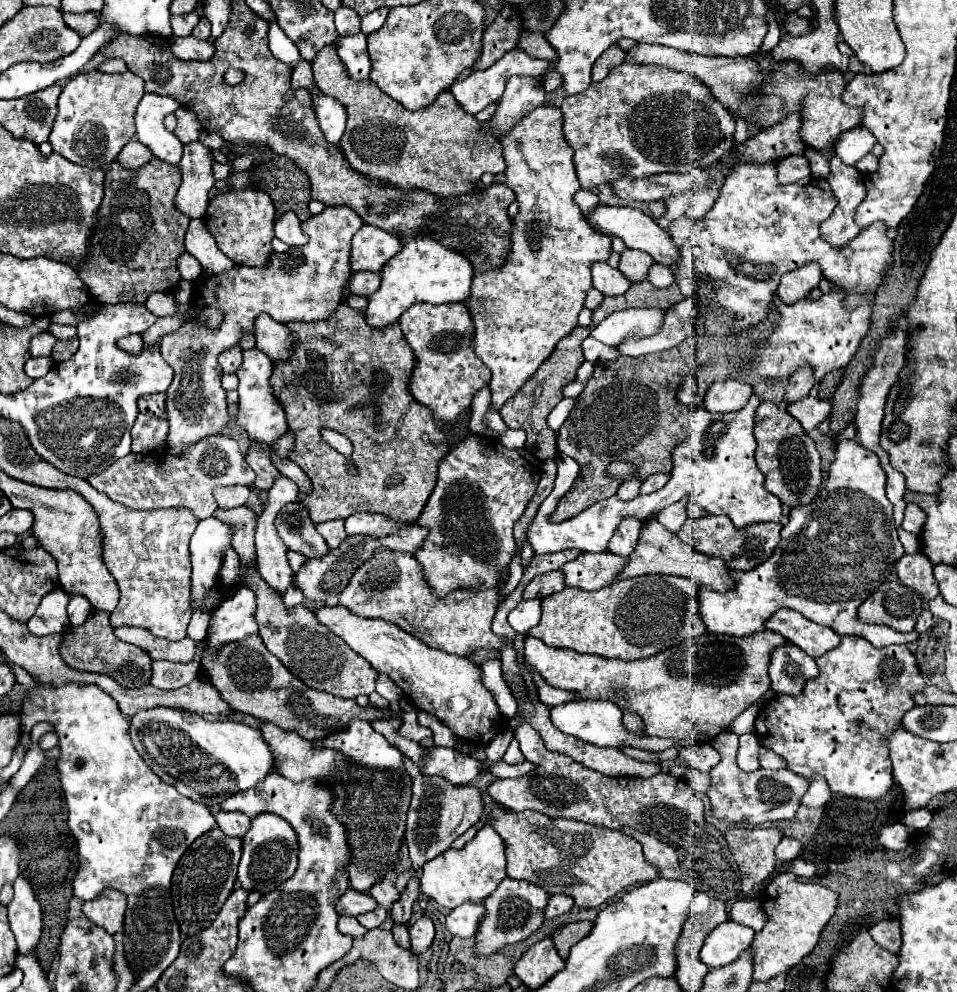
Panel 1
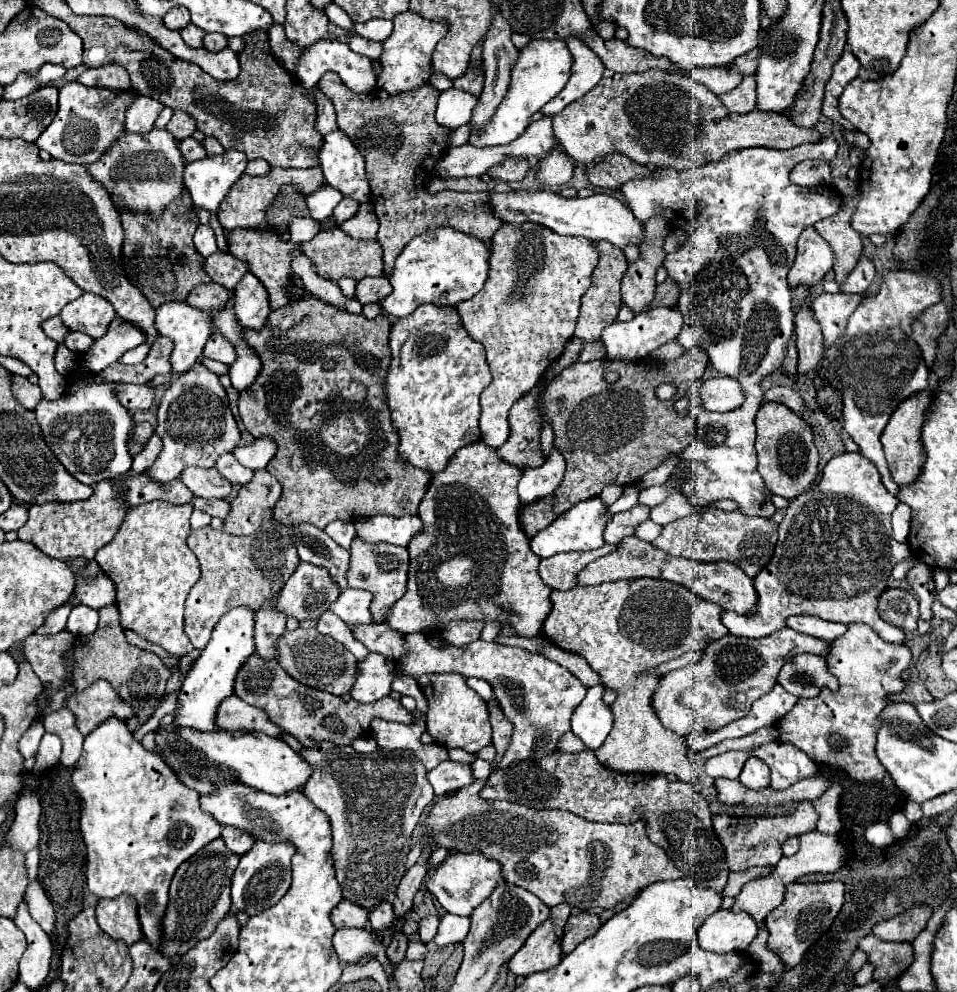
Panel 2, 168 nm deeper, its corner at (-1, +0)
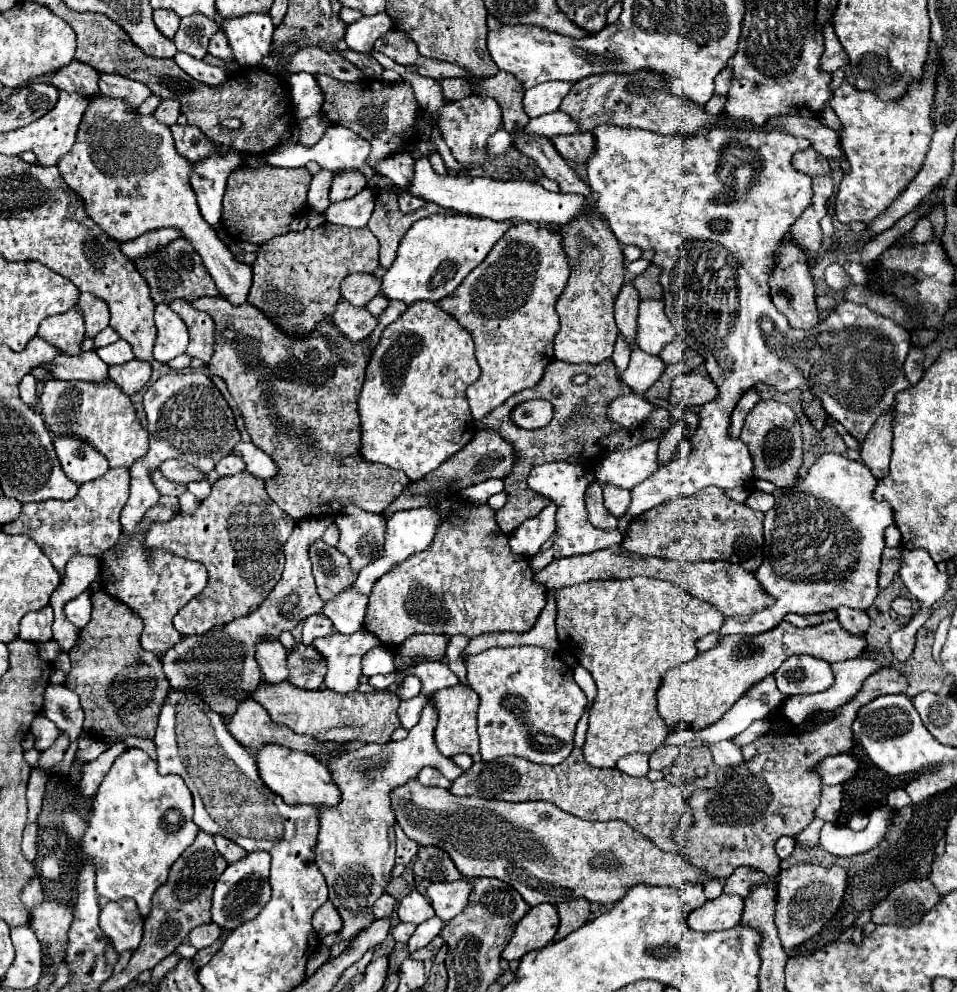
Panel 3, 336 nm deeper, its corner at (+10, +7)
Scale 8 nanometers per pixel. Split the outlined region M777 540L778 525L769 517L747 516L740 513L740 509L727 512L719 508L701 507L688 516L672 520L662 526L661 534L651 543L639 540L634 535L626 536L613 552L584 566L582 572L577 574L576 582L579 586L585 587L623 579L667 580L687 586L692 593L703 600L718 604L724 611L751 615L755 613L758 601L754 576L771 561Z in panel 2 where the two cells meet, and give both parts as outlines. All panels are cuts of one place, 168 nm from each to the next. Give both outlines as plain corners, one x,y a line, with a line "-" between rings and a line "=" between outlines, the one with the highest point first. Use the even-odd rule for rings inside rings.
701,507
691,514
681,517
665,526
653,542
655,549
671,554
671,557
683,557
695,562
733,562
750,578
757,576
766,568
778,540
778,525
769,517
747,516
735,511
719,508
=
634,535
623,538
623,541
619,542
619,545
610,554
584,566
582,572
577,574
577,577
576,582
581,587
596,586
596,584
623,579
649,578
667,580
687,586
692,593
697,594
703,600
718,604
724,611
741,615
755,613
758,601
754,578
750,578
733,562
703,563
683,557
671,557
671,554
655,549
652,544
639,540

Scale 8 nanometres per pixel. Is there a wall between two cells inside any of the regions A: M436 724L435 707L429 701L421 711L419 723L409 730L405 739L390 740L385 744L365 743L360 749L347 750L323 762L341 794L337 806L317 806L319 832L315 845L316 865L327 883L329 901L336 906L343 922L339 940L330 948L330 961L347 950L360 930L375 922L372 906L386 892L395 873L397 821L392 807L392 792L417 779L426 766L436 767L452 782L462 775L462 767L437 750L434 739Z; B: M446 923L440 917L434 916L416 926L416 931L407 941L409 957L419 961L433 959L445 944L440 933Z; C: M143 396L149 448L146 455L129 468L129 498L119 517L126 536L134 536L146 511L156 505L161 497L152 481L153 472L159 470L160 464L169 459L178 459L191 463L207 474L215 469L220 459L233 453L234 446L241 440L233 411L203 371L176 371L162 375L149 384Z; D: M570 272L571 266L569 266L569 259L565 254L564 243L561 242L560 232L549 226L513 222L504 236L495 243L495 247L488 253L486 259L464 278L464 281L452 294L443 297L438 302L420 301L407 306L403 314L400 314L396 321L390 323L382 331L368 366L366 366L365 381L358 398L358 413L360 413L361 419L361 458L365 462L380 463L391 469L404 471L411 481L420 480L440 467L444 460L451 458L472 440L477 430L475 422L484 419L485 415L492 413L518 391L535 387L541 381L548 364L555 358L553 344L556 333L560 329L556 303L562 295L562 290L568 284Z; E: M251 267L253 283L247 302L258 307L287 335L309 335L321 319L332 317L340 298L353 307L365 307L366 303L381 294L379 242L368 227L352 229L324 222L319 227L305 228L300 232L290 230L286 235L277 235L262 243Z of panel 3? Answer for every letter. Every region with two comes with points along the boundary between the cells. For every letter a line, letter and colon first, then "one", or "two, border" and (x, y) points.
A: one
B: two, border (439, 936), (434, 936), (424, 946), (409, 953)
C: one
D: two, border (437, 302), (467, 330), (474, 344), (480, 373), (465, 390), (468, 410), (474, 422)
E: two, border (377, 273), (351, 272), (341, 281), (341, 297)

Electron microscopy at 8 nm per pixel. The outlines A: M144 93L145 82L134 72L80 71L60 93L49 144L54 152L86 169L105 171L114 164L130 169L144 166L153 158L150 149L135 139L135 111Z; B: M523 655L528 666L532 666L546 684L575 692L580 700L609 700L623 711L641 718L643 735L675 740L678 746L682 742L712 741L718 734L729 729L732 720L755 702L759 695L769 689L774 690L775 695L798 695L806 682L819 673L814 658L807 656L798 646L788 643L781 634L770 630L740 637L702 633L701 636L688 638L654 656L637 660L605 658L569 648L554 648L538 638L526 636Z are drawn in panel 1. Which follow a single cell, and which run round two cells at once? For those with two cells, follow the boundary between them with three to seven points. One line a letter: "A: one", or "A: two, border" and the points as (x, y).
A: two, border (134, 139), (117, 155), (116, 163)
B: two, border (786, 642), (780, 644), (769, 656), (767, 674), (771, 688)

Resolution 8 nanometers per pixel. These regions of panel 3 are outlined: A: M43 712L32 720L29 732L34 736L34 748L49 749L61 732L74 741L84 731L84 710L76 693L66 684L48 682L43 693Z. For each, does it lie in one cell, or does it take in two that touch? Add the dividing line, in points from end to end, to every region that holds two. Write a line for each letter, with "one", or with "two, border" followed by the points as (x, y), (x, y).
A: two, border (41, 713), (51, 721), (61, 731)

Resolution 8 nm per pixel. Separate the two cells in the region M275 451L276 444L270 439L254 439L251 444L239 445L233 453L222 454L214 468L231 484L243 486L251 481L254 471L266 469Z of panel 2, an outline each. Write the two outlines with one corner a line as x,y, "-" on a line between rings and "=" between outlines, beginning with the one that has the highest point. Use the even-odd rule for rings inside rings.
254,439
251,444
246,446
239,445
233,451
235,458
252,471
266,469
270,459
275,456
276,444
270,439
=
232,453
222,454
215,467
231,484
243,486
253,478
254,471
245,468

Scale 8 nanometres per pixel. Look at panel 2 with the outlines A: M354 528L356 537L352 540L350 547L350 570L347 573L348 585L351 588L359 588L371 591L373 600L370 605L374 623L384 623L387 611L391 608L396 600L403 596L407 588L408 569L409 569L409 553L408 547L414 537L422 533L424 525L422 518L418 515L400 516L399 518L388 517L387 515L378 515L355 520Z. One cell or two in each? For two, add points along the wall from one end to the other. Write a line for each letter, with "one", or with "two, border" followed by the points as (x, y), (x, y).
A: two, border (356, 537), (359, 536), (367, 541), (386, 541), (407, 547)

